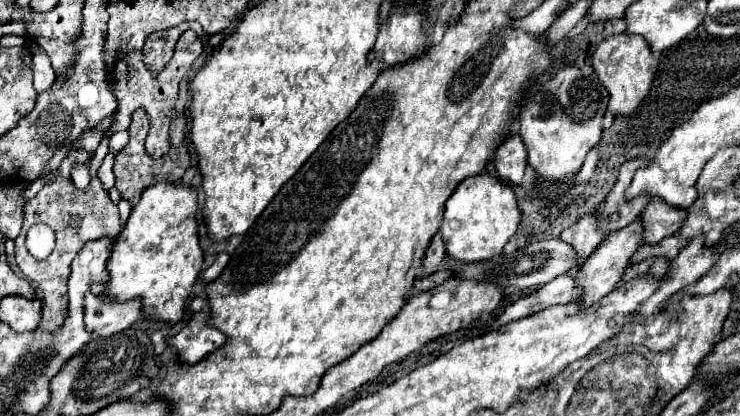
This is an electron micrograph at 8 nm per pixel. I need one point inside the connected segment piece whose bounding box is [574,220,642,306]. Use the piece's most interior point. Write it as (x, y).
(602, 271)

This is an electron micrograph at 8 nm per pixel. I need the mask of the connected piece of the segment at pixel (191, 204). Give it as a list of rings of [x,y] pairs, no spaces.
[[[164,182],[144,190],[124,230],[114,242],[112,254],[106,262],[108,282],[104,282],[106,288],[102,296],[112,302],[128,302],[128,300],[140,298],[144,318],[152,322],[168,322],[168,324],[180,322],[184,318],[184,308],[190,298],[188,294],[192,294],[192,286],[196,284],[198,274],[202,270],[202,262],[204,262],[198,236],[196,236],[198,224],[194,220],[196,220],[196,190],[186,188],[182,184],[164,184]]]

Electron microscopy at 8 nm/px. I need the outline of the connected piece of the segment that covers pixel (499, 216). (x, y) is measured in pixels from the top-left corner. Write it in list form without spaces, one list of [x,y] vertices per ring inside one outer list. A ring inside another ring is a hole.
[[[478,174],[462,180],[454,194],[448,198],[440,230],[442,240],[446,244],[446,252],[454,260],[480,262],[500,254],[506,242],[516,234],[518,224],[520,212],[512,188],[496,176]]]

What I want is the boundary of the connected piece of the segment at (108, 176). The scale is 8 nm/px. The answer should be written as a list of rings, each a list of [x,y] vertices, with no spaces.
[[[110,152],[106,154],[100,170],[98,170],[98,178],[104,186],[104,190],[110,190],[114,186],[114,172],[112,172],[112,166],[114,166],[114,158],[116,158],[116,152]]]

